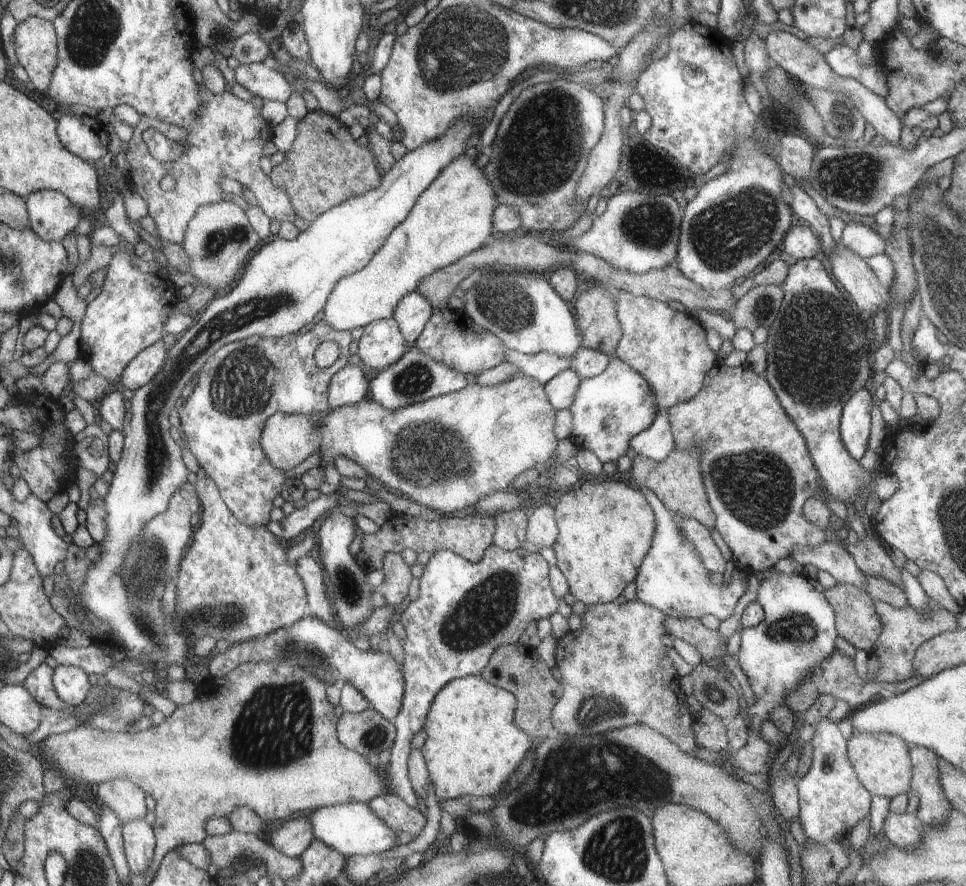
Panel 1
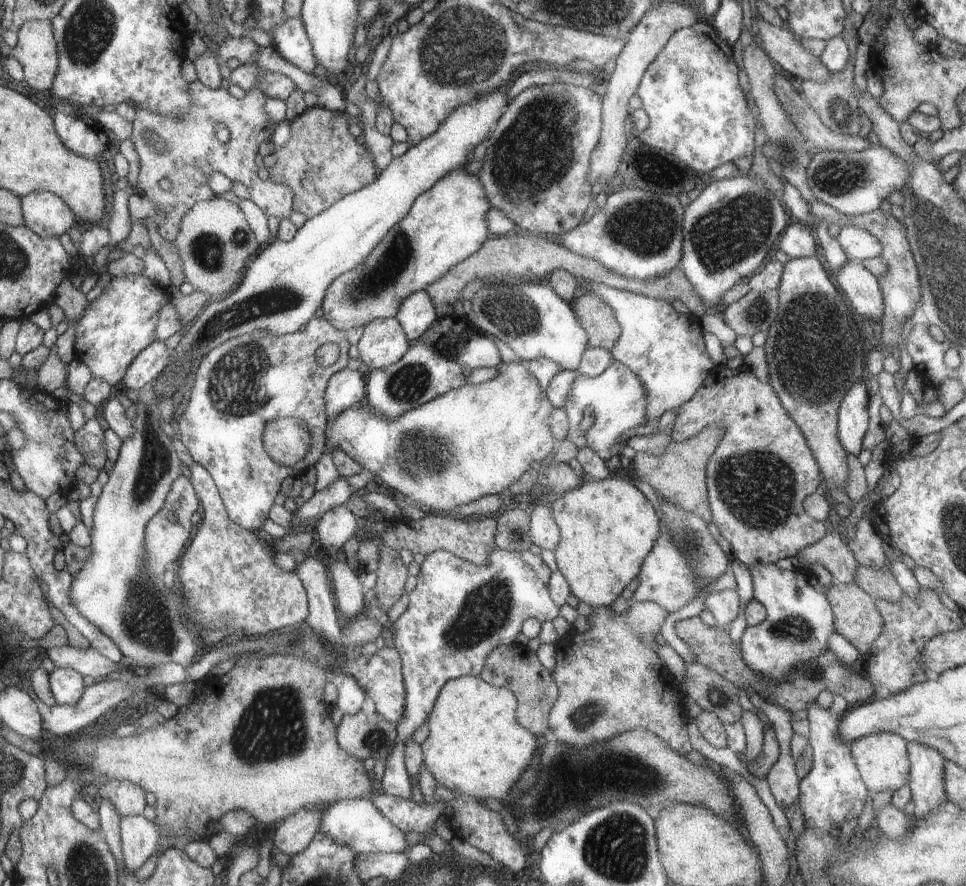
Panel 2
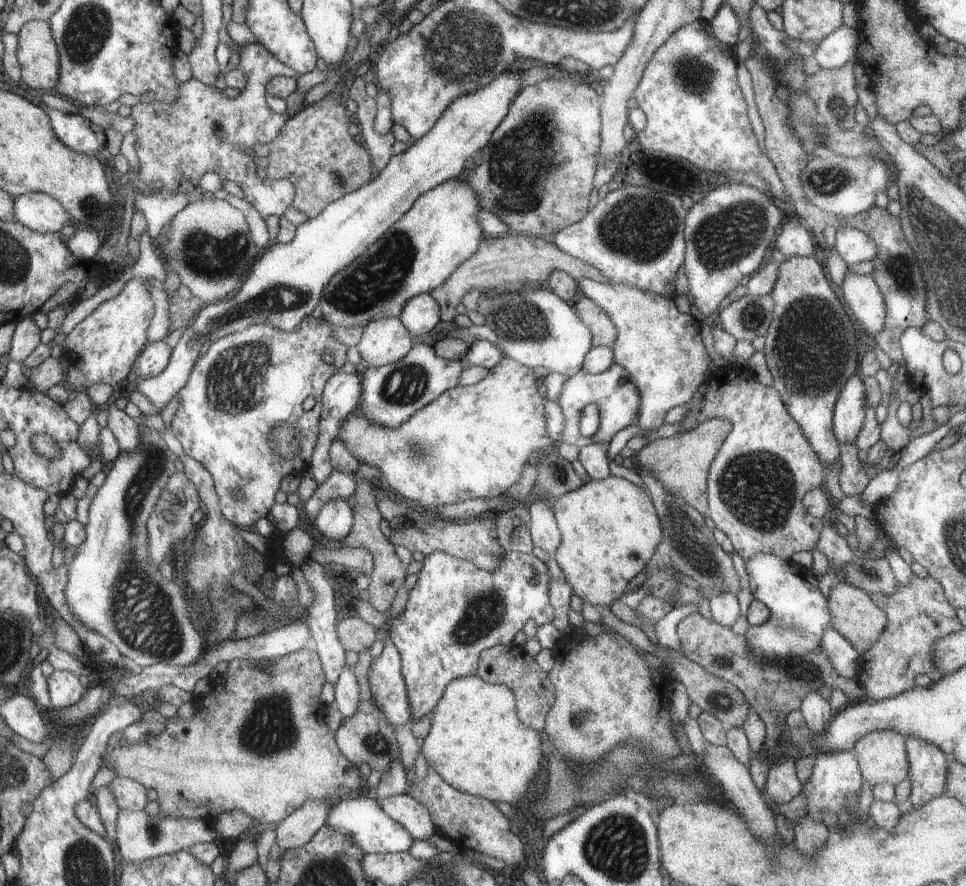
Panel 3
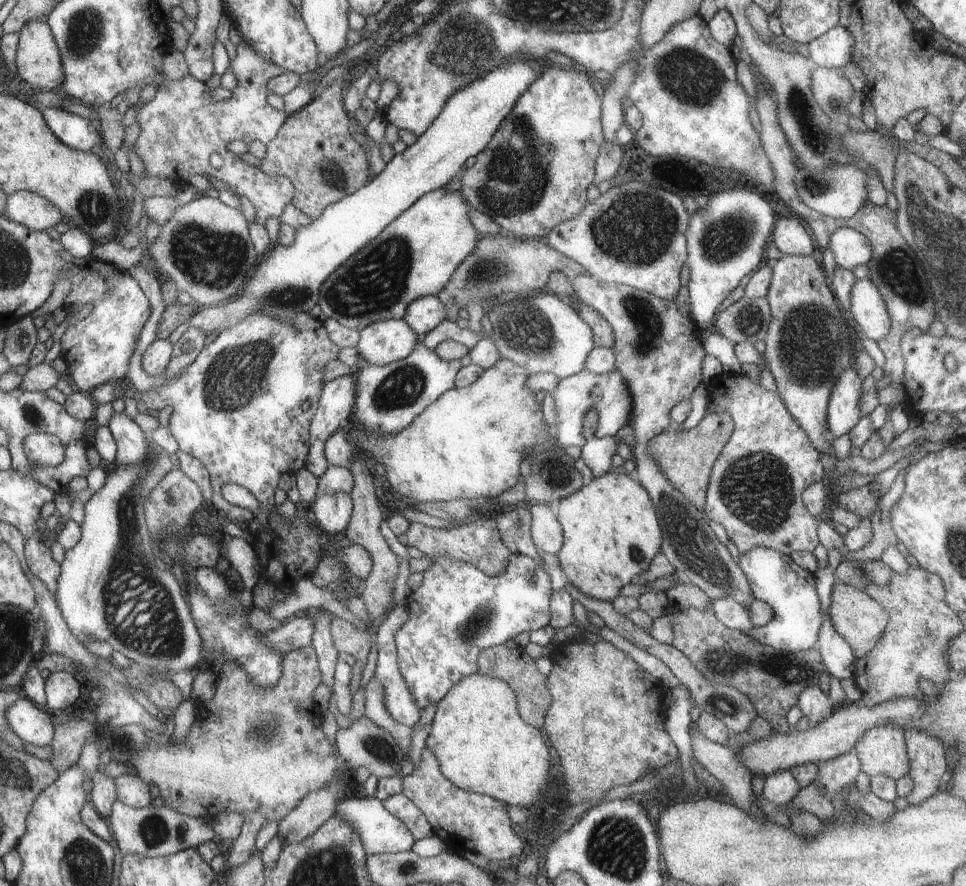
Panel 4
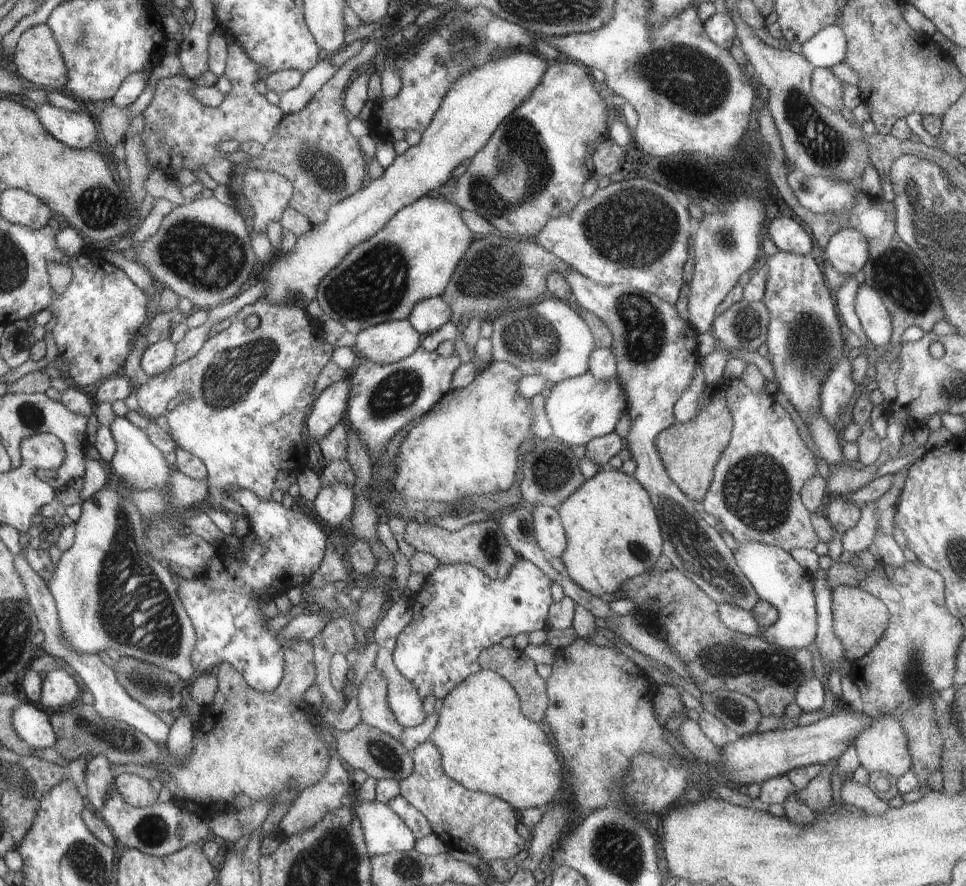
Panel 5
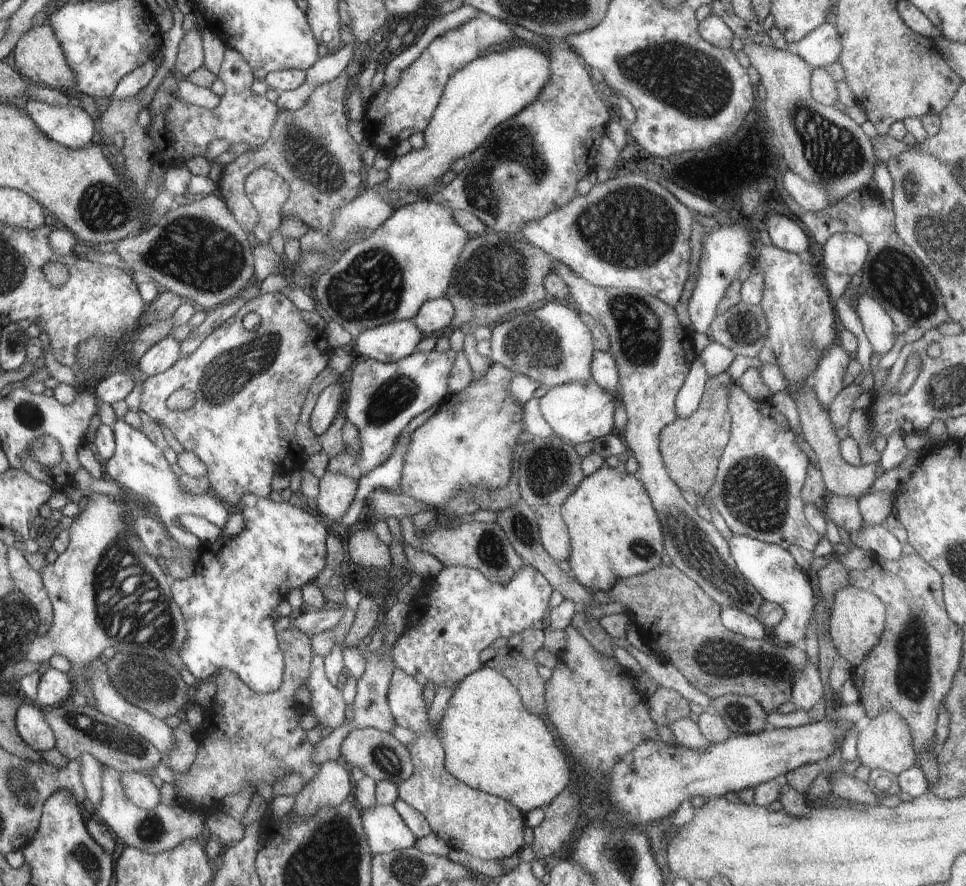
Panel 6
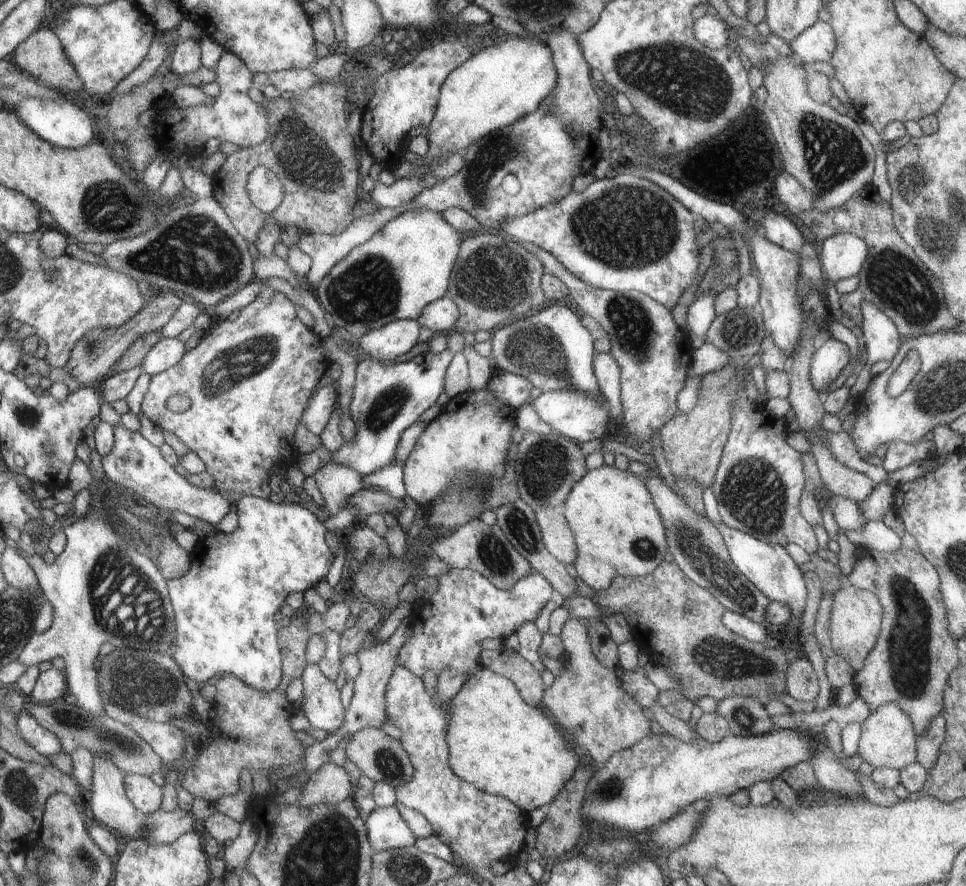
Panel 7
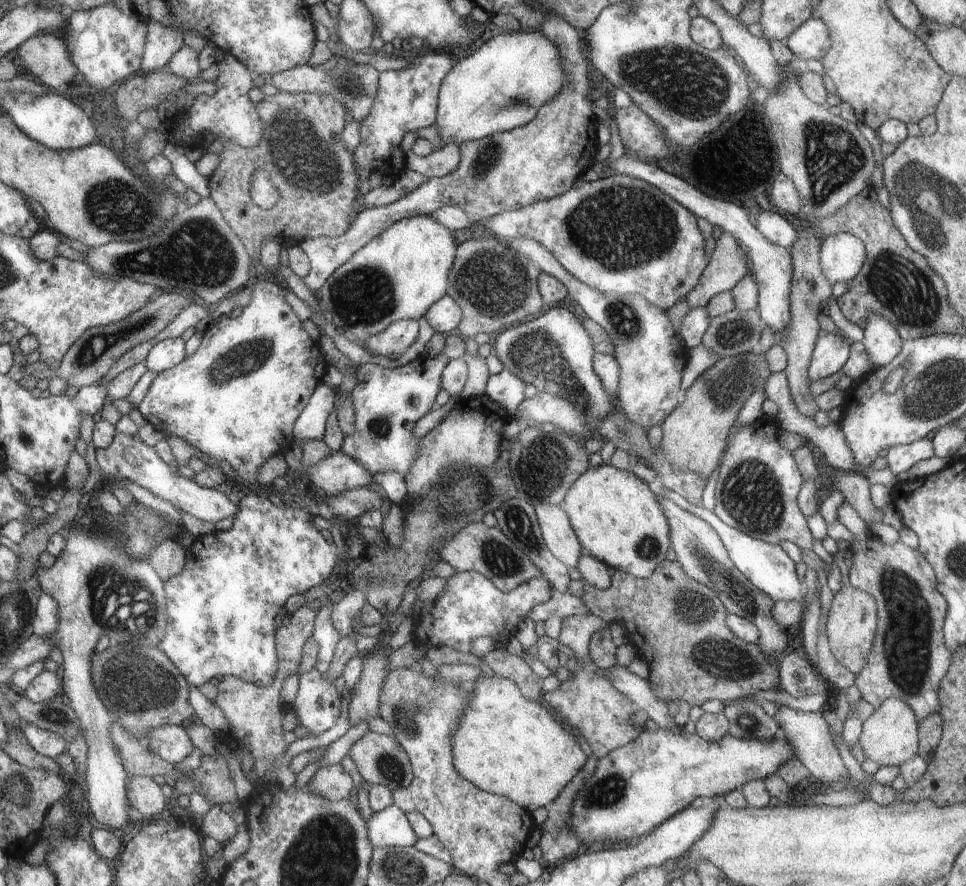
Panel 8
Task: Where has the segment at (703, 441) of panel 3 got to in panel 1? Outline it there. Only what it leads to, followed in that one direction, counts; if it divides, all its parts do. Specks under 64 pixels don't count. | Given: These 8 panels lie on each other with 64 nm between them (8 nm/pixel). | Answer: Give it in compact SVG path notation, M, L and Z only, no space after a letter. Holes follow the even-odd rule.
M691 447L688 451L674 448L662 462L637 454L625 479L641 490L651 490L673 514L677 513L687 519L697 520L712 530L715 528L716 515L707 496L703 473L699 467L699 456L697 447Z

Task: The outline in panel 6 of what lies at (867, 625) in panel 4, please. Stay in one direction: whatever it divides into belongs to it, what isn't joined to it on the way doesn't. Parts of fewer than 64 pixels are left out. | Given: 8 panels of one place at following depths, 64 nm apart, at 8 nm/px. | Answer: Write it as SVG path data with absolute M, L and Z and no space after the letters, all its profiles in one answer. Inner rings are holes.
M848 586L836 591L830 611L829 635L832 642L838 649L839 656L843 656L855 667L879 644L886 630L887 605L875 593Z

